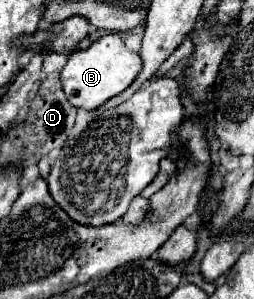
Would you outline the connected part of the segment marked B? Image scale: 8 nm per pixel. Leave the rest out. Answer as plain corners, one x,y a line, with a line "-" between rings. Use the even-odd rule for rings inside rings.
106,34
98,38
90,48
72,52
60,74
60,80
64,94
72,106
96,110
110,98
124,92
124,88
128,88
136,80
136,74
140,74
140,66
140,54
128,50
120,34

